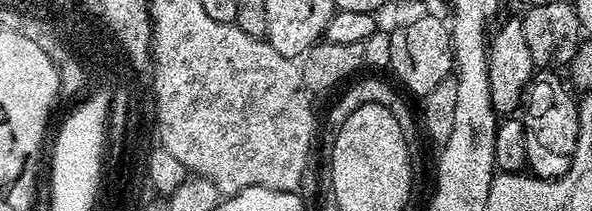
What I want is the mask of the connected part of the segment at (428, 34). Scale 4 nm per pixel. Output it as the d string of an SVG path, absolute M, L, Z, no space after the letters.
M418 16L407 24L390 32L392 58L389 71L398 75L398 80L418 98L428 94L435 86L451 75L454 63L454 45L450 42L450 29L447 21L438 16Z

